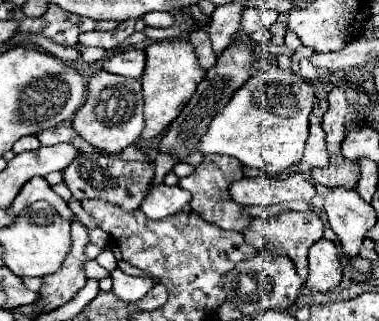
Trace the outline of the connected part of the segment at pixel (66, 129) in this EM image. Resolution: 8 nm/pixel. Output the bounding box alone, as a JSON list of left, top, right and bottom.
[38,126,94,152]

